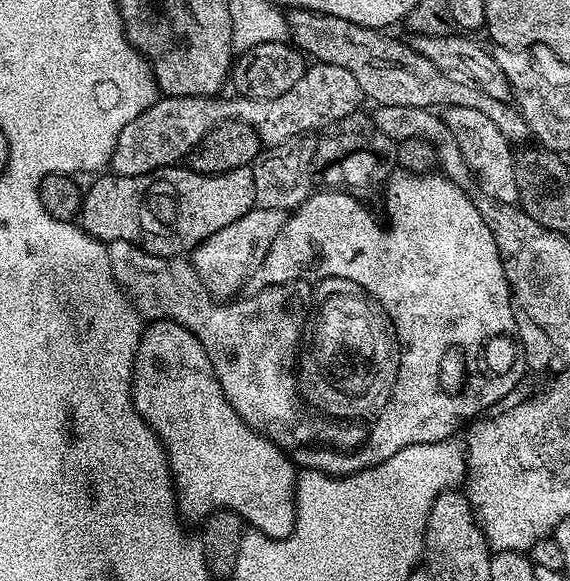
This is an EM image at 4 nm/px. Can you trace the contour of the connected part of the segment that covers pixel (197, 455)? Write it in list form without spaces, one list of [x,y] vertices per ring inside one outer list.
[[[149,321],[143,327],[140,343],[136,349],[136,362],[132,365],[132,402],[135,404],[137,412],[142,416],[142,420],[156,433],[156,437],[160,439],[160,443],[164,446],[164,453],[168,456],[168,465],[172,468],[172,480],[176,487],[180,512],[185,519],[197,518],[197,520],[203,520],[209,514],[213,514],[215,510],[232,510],[235,514],[240,515],[251,529],[261,530],[267,538],[282,539],[292,535],[296,527],[297,467],[281,447],[274,445],[269,438],[263,438],[261,434],[252,431],[240,419],[238,412],[234,412],[234,408],[230,408],[228,398],[224,395],[218,380],[212,374],[212,365],[202,348],[202,344],[191,332],[186,328],[182,328],[182,324]]]

